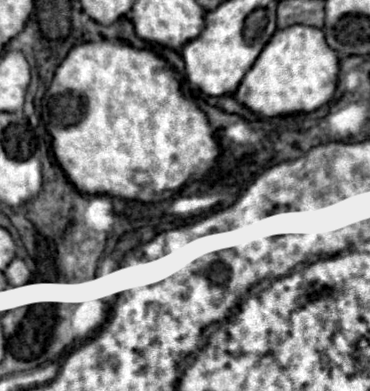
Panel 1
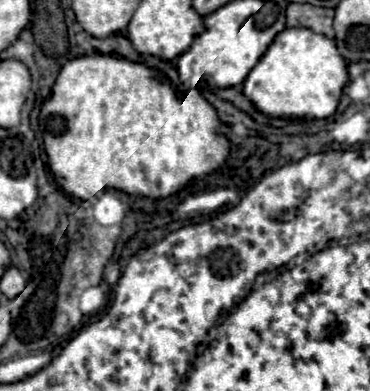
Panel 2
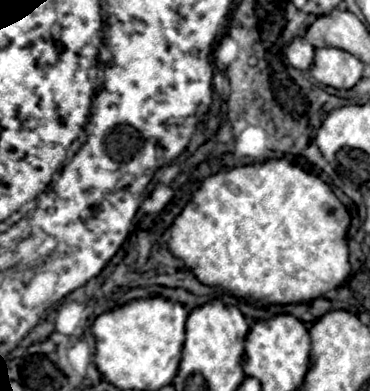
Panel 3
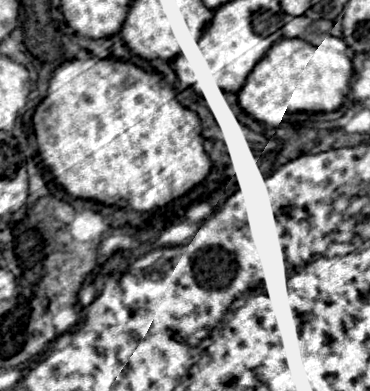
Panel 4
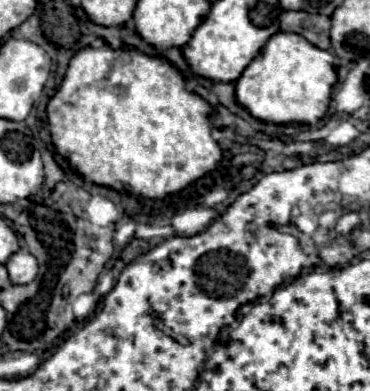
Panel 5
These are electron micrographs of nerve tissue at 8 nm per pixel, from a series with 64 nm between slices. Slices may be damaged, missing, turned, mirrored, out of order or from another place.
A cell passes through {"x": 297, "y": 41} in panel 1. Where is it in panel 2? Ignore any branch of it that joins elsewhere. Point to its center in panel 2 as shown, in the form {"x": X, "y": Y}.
{"x": 301, "y": 76}

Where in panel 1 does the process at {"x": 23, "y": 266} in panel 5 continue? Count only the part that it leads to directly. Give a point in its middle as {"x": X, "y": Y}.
{"x": 18, "y": 276}

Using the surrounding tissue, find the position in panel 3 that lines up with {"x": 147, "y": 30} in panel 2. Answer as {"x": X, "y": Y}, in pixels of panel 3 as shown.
{"x": 288, "y": 337}

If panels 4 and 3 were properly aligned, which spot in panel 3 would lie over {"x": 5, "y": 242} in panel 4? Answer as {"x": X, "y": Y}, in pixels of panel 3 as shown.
{"x": 314, "y": 97}

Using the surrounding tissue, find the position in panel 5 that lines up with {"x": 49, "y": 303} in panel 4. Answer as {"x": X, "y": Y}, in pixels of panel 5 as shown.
{"x": 69, "y": 289}

